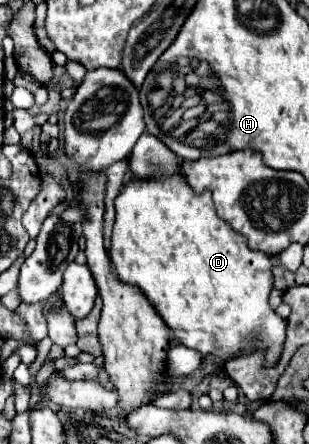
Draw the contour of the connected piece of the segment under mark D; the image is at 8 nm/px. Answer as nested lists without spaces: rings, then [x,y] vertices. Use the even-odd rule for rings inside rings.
[[[183,176],[149,182],[131,180],[117,196],[115,210],[117,220],[113,228],[111,262],[125,284],[137,286],[147,296],[183,346],[197,350],[201,358],[213,356],[219,364],[235,360],[245,352],[263,350],[265,366],[277,364],[285,344],[287,320],[277,316],[269,306],[269,294],[273,290],[273,262],[267,254],[251,250],[241,234],[235,234],[225,220],[217,218],[209,192],[203,192],[201,196],[195,194]]]

